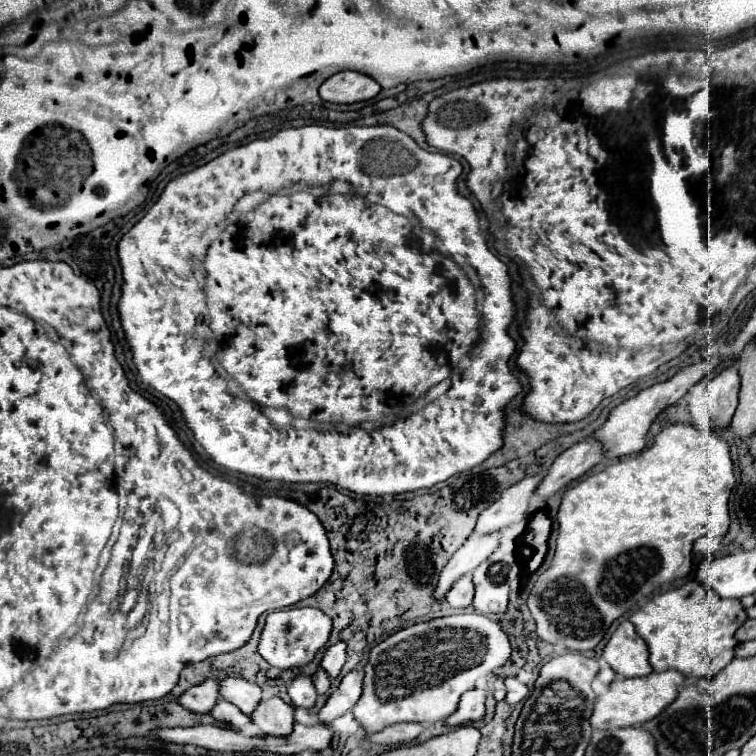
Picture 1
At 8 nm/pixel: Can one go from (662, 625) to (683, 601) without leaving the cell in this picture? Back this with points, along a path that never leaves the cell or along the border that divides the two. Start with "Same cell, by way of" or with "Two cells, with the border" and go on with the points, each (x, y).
Same cell, by way of (670, 613)

